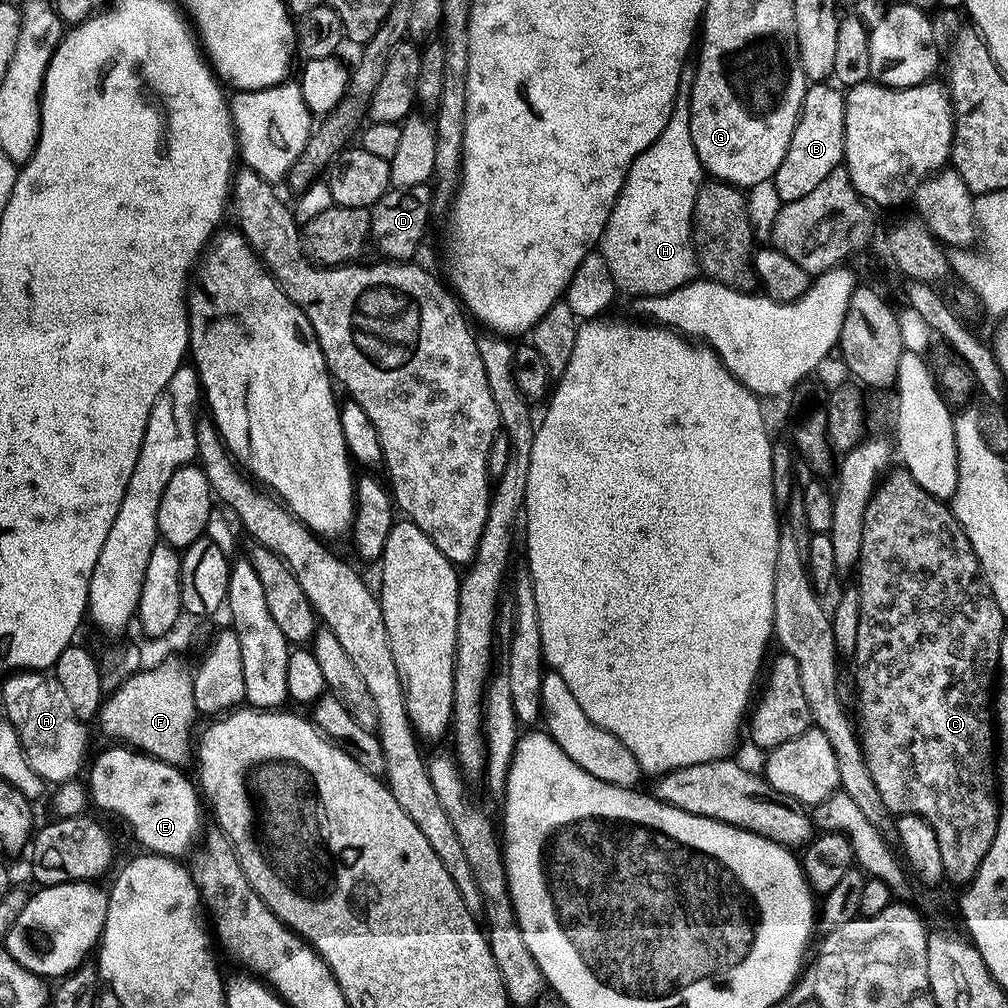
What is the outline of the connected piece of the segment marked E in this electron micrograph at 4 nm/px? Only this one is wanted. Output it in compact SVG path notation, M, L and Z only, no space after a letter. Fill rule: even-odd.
M112 746L109 752L104 752L96 760L92 768L92 796L96 804L104 812L113 812L116 816L125 816L132 824L132 832L141 844L141 849L157 856L169 858L184 858L192 848L192 836L200 832L200 804L201 797L198 788L184 777L185 773L179 768L170 766L166 762L149 756L128 746Z

